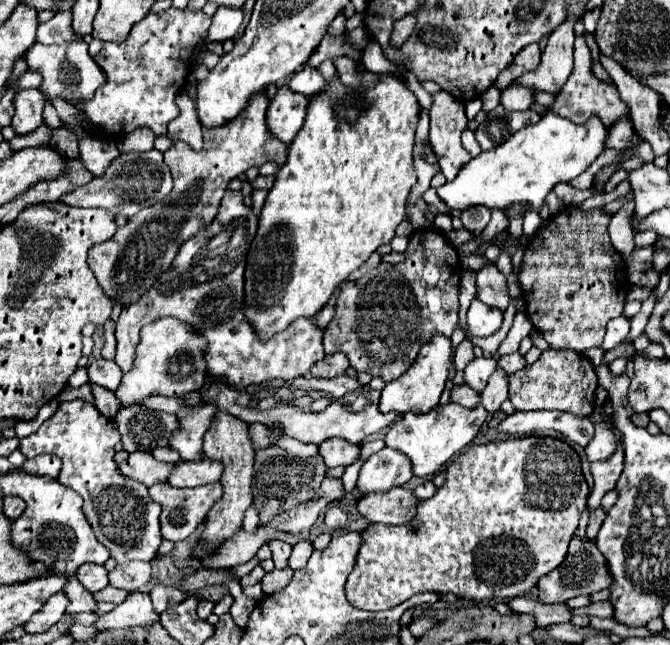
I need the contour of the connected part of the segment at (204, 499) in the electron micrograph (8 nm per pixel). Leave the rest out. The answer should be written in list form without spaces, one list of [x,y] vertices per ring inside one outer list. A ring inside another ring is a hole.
[[[162,482],[162,484],[154,484],[152,488],[148,488],[148,494],[150,498],[154,498],[154,502],[162,506],[162,512],[160,512],[162,538],[170,542],[180,542],[180,540],[186,540],[204,522],[212,504],[220,500],[222,486],[220,482],[214,482],[214,484],[196,486],[196,488],[172,488],[170,484]]]

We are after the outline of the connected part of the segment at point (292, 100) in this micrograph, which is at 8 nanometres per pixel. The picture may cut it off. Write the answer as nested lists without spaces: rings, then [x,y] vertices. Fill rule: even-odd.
[[[286,84],[280,86],[276,90],[276,94],[272,96],[268,112],[266,112],[266,124],[272,132],[272,136],[290,144],[294,140],[296,132],[304,124],[306,106],[308,106],[308,100],[304,94],[296,94],[292,90],[288,90]]]

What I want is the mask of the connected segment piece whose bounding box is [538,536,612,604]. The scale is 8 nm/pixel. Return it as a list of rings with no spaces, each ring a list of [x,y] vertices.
[[[574,536],[564,562],[556,570],[552,570],[552,574],[540,578],[540,596],[538,598],[544,604],[562,604],[576,596],[590,596],[594,592],[600,592],[600,590],[608,588],[610,584],[612,584],[612,574],[608,574],[608,562],[600,554],[596,542]]]

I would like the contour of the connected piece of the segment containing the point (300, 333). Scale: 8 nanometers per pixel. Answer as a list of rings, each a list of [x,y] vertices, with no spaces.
[[[228,190],[216,220],[200,230],[194,238],[182,244],[172,268],[142,296],[136,304],[122,310],[116,324],[116,364],[122,372],[132,370],[134,352],[139,343],[140,328],[148,322],[172,316],[190,324],[198,334],[208,340],[206,364],[208,376],[226,376],[230,386],[246,388],[270,378],[294,380],[304,376],[314,362],[324,358],[322,334],[310,318],[292,322],[290,328],[274,334],[268,342],[260,342],[240,312],[244,298],[244,266],[246,252],[256,234],[258,216],[252,208],[244,206],[240,192]]]

